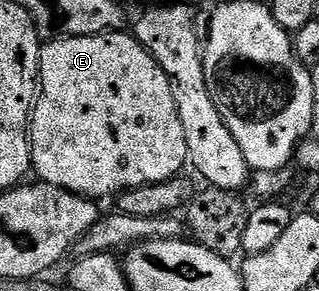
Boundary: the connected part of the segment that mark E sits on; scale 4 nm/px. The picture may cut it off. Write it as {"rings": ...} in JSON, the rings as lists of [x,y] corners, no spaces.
{"rings":[[[111,30],[108,32],[102,32],[98,36],[64,36],[61,38],[51,39],[49,42],[41,45],[38,53],[38,82],[40,85],[40,91],[37,93],[34,107],[30,113],[30,127],[28,129],[28,135],[30,137],[30,162],[32,165],[32,172],[41,183],[51,184],[56,186],[60,190],[68,190],[72,194],[77,196],[84,196],[88,200],[95,202],[102,202],[105,196],[110,198],[117,197],[119,192],[128,192],[131,188],[139,188],[145,184],[162,184],[165,180],[173,180],[175,176],[179,175],[183,171],[182,167],[187,167],[188,157],[186,154],[186,143],[184,142],[184,126],[180,126],[180,114],[176,114],[176,102],[172,98],[172,86],[168,82],[168,78],[164,74],[164,70],[160,70],[160,66],[156,61],[150,57],[148,50],[144,50],[144,46],[139,40],[135,40],[133,35],[126,30]]]}

